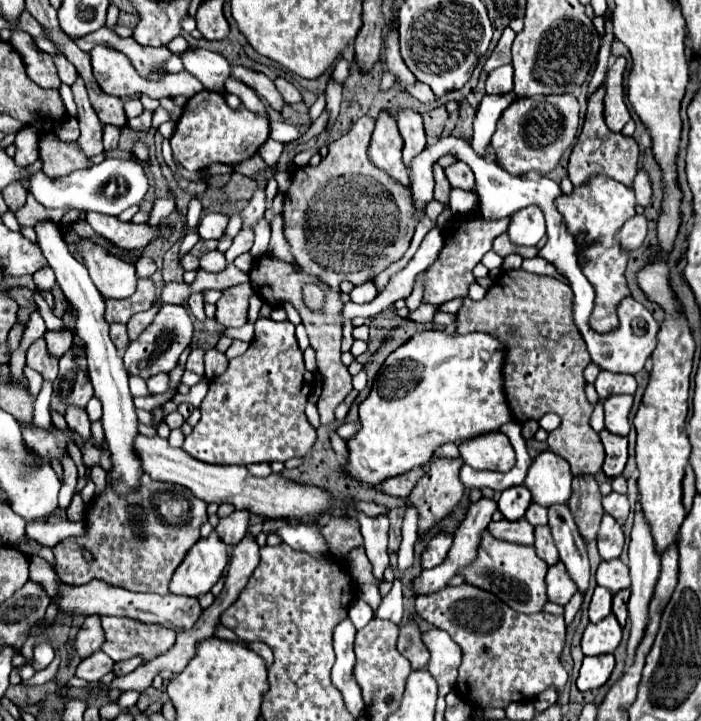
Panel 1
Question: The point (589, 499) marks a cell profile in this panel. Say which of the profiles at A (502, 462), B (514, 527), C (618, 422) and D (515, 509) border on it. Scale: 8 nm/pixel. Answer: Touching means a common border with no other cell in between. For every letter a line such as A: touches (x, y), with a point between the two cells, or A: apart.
A: apart
B: apart
C: apart
D: apart

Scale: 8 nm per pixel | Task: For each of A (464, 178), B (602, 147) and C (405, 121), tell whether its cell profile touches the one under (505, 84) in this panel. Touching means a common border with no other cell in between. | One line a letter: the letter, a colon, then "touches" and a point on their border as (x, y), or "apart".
A: apart
B: apart
C: apart

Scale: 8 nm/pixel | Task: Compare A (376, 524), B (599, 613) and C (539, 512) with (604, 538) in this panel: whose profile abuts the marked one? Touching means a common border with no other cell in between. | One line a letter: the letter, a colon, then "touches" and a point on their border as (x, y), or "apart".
A: apart
B: apart
C: apart

